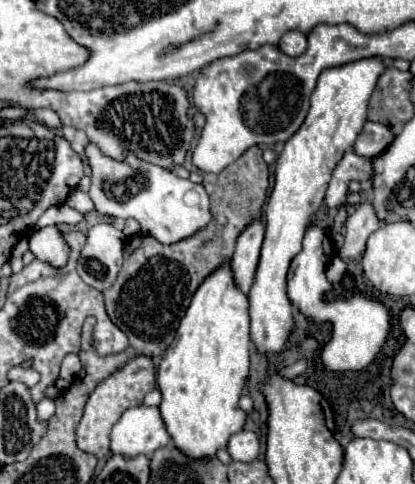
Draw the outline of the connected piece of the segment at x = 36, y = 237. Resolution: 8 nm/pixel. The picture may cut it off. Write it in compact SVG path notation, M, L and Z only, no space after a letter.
M45 226L35 230L29 238L29 250L35 258L61 270L69 260L69 244L63 240L63 232L57 226Z

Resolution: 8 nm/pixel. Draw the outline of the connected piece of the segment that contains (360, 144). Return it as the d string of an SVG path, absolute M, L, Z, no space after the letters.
M365 122L361 134L355 140L353 152L359 154L359 156L363 156L363 158L375 158L391 142L393 142L393 132L387 126L375 124L375 122Z

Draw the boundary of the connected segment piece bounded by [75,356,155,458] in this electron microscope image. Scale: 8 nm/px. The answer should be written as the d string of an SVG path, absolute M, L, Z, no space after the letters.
M147 356L133 358L131 362L127 362L125 368L121 368L121 370L113 372L109 378L105 378L93 390L93 394L87 400L85 414L83 414L83 418L79 422L79 428L77 428L77 440L75 440L77 448L83 450L83 452L91 452L97 458L109 456L111 454L111 450L109 450L109 434L111 434L113 424L121 418L121 414L127 408L143 404L143 398L151 388L155 388L155 364Z

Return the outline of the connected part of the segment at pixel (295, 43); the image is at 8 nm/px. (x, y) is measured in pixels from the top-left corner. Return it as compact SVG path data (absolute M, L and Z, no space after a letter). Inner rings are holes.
M287 32L281 42L279 42L279 48L289 54L291 57L296 57L305 52L305 36L301 32ZM293 50L293 52L291 52Z

